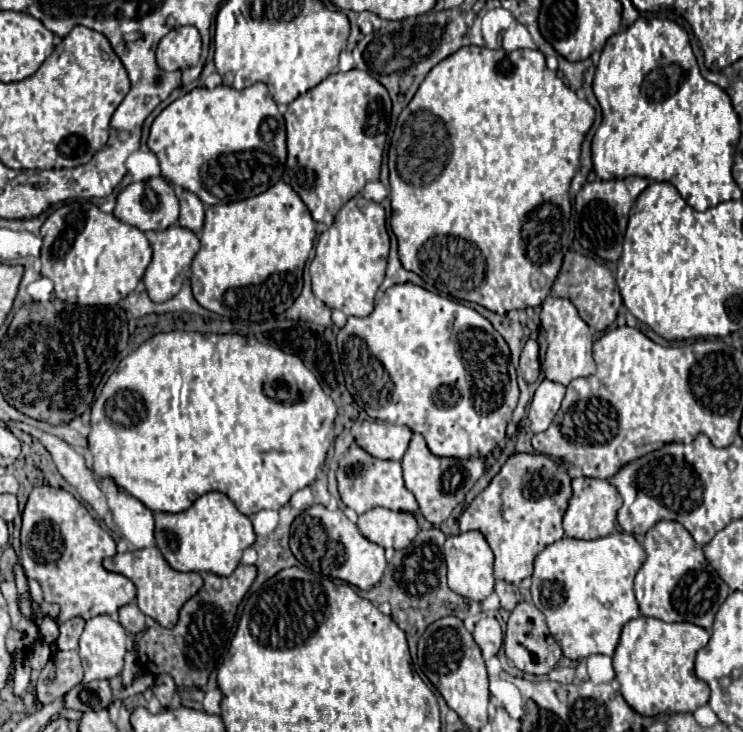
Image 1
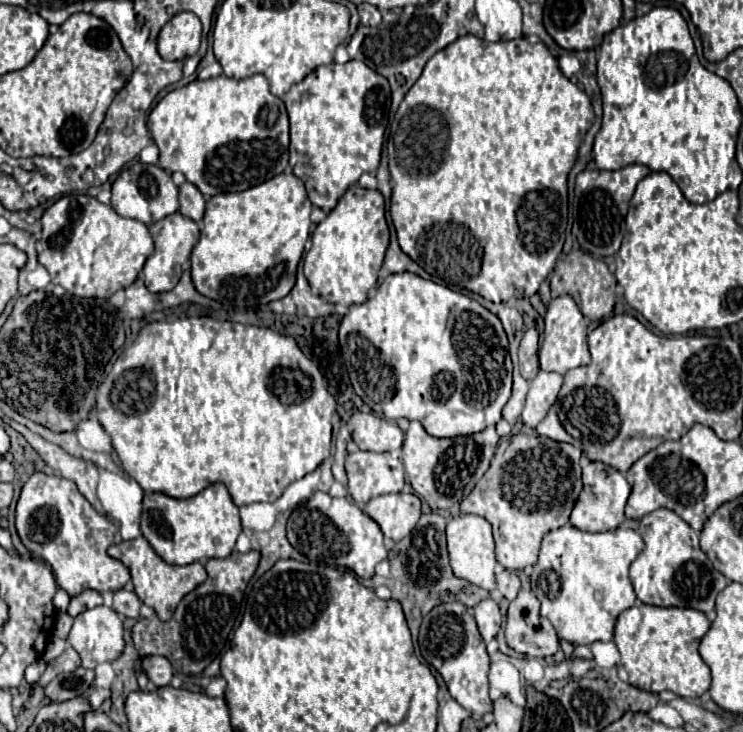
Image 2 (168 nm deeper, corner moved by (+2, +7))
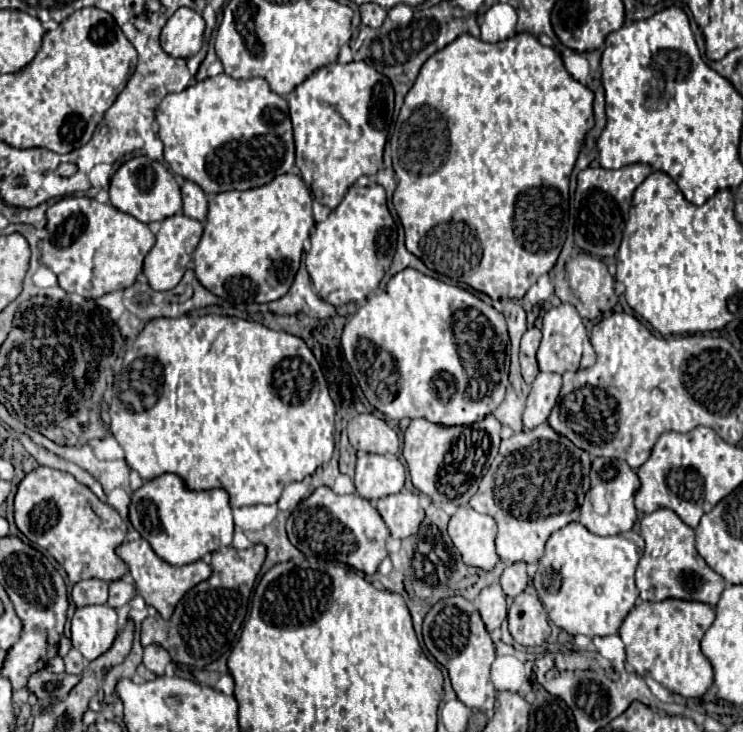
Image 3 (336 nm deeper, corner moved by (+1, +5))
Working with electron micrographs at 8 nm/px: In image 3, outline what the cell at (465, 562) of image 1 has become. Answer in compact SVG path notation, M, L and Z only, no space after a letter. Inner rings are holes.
M469 505L459 507L459 511L449 519L449 537L461 553L463 563L469 567L491 571L497 565L499 555L495 553L495 535L495 519L473 511Z

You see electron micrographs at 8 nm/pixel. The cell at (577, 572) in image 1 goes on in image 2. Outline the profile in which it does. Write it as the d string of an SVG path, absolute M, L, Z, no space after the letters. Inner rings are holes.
M568 523L542 539L540 559L532 571L532 591L542 603L542 615L550 619L560 639L574 645L612 641L616 617L636 601L628 569L642 549L642 537L628 527L586 533Z

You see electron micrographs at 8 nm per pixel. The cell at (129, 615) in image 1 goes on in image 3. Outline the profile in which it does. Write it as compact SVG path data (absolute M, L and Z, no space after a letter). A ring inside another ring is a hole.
M113 581L109 583L109 601L107 605L117 609L117 607L125 607L133 597L137 595L133 585L127 585L125 581Z

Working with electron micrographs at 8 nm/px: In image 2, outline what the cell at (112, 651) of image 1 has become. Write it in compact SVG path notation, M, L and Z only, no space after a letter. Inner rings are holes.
M106 605L88 609L74 619L68 643L78 651L84 669L114 661L124 649L122 619Z

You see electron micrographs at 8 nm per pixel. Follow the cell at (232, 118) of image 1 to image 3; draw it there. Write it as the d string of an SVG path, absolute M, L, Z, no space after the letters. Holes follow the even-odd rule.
M225 73L191 83L181 93L167 95L155 109L155 121L159 125L159 137L165 145L165 163L173 175L181 175L187 181L197 183L207 195L223 191L245 191L269 183L273 177L289 173L295 163L293 129L289 119L287 101L269 89L269 83L261 77L233 79Z

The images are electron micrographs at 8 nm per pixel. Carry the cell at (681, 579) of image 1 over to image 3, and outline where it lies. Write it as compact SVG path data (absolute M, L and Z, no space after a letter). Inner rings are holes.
M657 509L641 519L641 535L645 539L645 555L641 557L635 581L643 601L701 601L711 607L717 605L725 579L717 575L695 549L695 531L685 525L671 509Z

